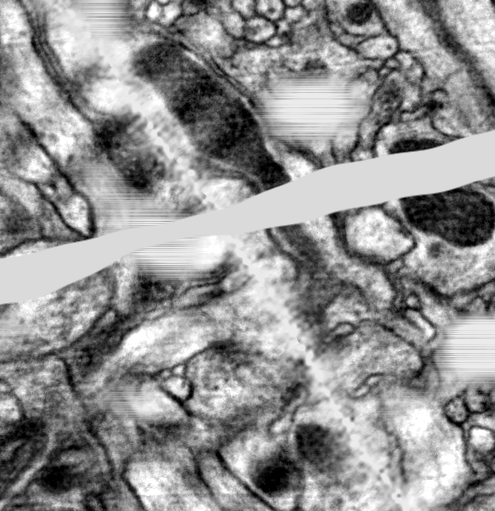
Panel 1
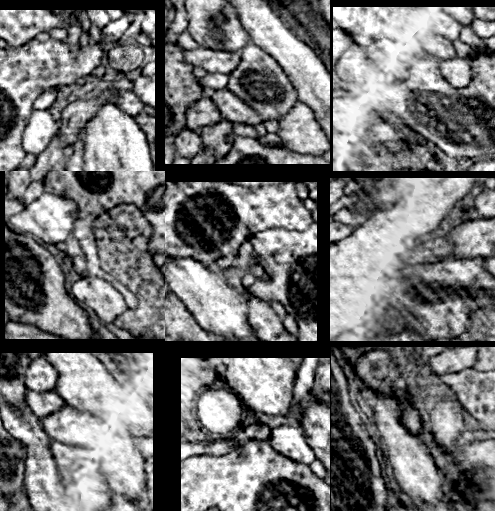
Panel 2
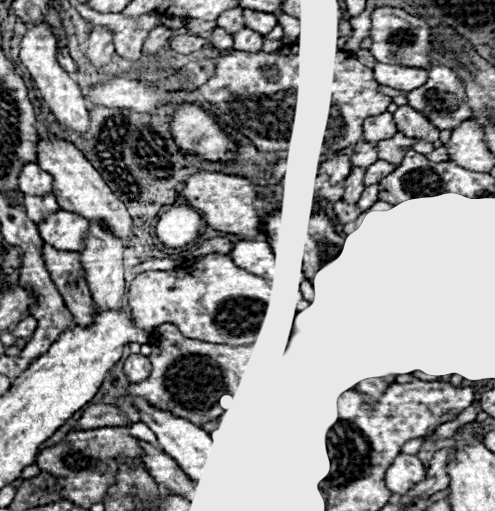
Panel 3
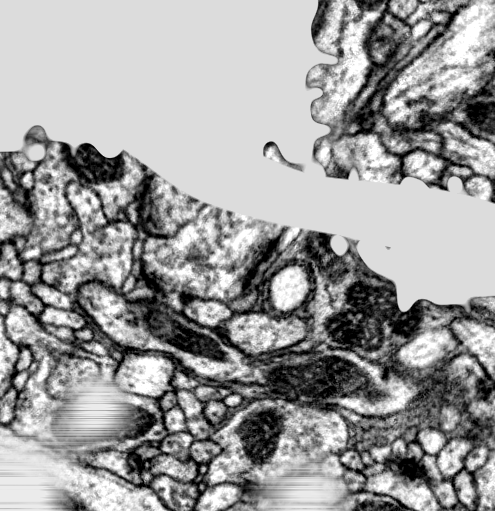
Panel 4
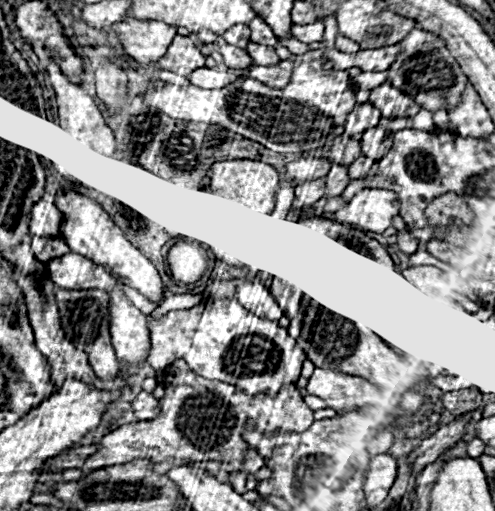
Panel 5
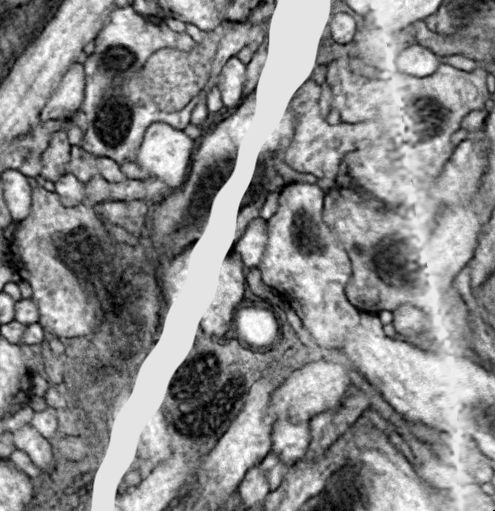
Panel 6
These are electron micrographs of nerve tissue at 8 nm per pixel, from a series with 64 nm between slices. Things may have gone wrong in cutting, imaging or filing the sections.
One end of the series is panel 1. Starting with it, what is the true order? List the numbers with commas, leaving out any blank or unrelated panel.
1, 4, 6, 3, 2, 5

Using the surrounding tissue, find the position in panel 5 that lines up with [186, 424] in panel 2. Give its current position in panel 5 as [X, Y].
[155, 276]

